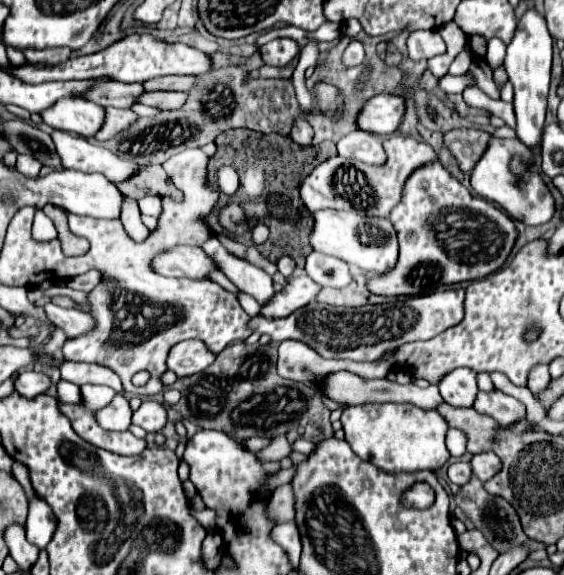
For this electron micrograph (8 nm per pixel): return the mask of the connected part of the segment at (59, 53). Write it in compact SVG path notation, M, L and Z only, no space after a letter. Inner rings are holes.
M26 48L22 52L24 52L26 60L32 64L60 64L66 58L70 58L70 54L72 54L70 48L44 48L44 50Z

